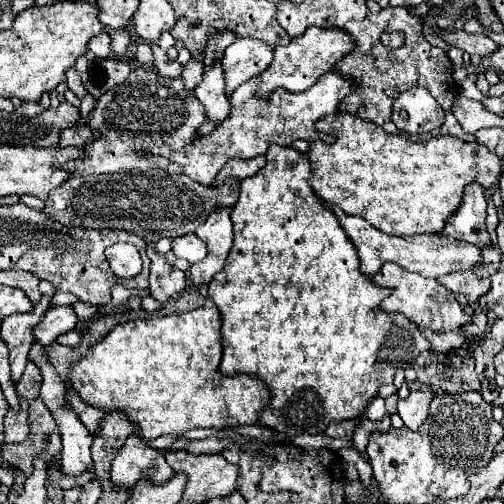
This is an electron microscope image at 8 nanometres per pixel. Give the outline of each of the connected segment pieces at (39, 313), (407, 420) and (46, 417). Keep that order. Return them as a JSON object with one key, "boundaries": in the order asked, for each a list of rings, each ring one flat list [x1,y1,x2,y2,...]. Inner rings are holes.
{"boundaries":[[[42,297,40,303,34,307,34,311,22,313,22,315,12,315,2,321,2,339,10,351,10,367,12,367,12,381,14,383,20,381,24,367,26,367,28,351,34,343,32,341,32,327,36,323,40,323,44,313,50,309,50,301,52,301,52,297]],[[422,387,418,391,410,391,410,395,406,399,398,401,398,415,402,417,404,425,412,431,416,431,426,415,428,415,428,405,434,399,434,391,430,387]],[[40,397,30,401,28,425,30,433,22,443,4,445,2,449,4,459,14,467,18,467,26,477,32,475,34,459,44,459,46,467,54,465,56,469,60,469,60,451,62,451,60,431]]]}

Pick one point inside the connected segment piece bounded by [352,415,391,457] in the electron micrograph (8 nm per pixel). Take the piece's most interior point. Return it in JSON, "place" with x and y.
{"place":[365,426]}

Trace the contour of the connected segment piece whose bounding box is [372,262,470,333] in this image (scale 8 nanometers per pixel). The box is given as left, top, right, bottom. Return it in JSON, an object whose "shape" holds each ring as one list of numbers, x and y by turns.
{"shape":[[387,262,382,267,382,271,372,277,372,281,376,285,382,285,382,287,392,289,390,297,384,299,378,305,378,311,402,313,404,317,408,317,412,323,416,323,422,329,430,329,434,333,444,333,444,331,454,331,460,325,464,325,464,323,470,321,468,315,464,315,464,311,456,303,454,295,450,291,446,291,446,287,442,287,436,279,420,277,419,274,403,270,395,263]]}

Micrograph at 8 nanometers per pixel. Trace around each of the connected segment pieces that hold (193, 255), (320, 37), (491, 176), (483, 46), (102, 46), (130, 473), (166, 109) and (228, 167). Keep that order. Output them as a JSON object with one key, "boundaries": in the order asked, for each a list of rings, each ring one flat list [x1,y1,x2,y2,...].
{"boundaries":[[[194,233,172,239,172,251,174,251,176,257,182,257,190,263,196,263,196,261,204,259,204,255,206,255,204,241,200,241]],[[308,27,302,37,296,37,288,43,288,47,276,47,274,49,274,59,270,67,260,75,260,85,256,89,258,99,268,99,268,95,282,87,290,93,300,93,308,87,312,87,324,73,332,71,332,67,350,51,354,49,354,41,350,35,338,29,318,29,318,27]],[[350,113,328,115,314,123,318,131,334,135,336,143,332,147,310,147,308,161,312,167,310,187,314,193,326,201,336,203,344,213,358,215,366,219,372,227,388,235,416,235,416,233,440,233,446,225,446,219,458,209,462,191,468,183,478,181,484,189,490,189,498,183,502,173,502,163,480,143,466,143,458,137,430,137,420,143,412,143,402,135,390,135,380,125,364,121]],[[458,31,458,33,444,33,440,35,444,41,448,41,450,45,468,51,470,55,480,55,480,57,488,57,492,55,492,51,496,51,498,43,494,43,490,37,482,35,482,33,466,33,466,31]],[[106,31,100,33,100,35,96,35,96,39,90,39,88,49,90,49,96,57,100,57,100,59,110,57,110,35,108,35]],[[130,435,110,467,110,481,114,487,132,489,136,481,146,477,160,485,172,477,172,469,164,459,164,451,152,449,144,439]],[[140,67,134,69,124,83,108,89,88,115,88,127,98,131,98,137,84,147,86,159,74,159,56,167,65,169,71,175,147,171,144,151,152,149,153,155,163,155,167,159,170,153,180,153,180,149,194,139,194,131,202,121,206,121,204,107,184,89,180,77,170,81]],[[264,155,254,157,254,159,248,159,248,161,228,161,228,163,224,165,224,169,218,173,218,179,216,179,214,183,226,181,226,177,236,177,236,179,252,177,252,175,256,175,264,165,266,165,266,157,264,157]]]}

